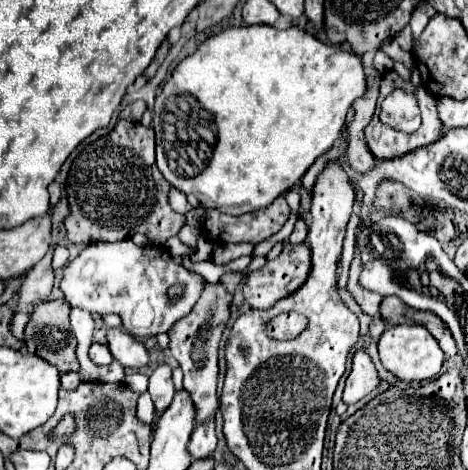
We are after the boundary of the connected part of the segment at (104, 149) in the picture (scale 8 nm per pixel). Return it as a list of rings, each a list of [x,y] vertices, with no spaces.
[[[120,119],[116,127],[106,135],[90,143],[74,161],[66,179],[66,197],[70,205],[70,215],[64,221],[68,239],[72,243],[92,243],[92,241],[122,241],[130,239],[134,233],[144,233],[150,241],[164,243],[168,237],[178,235],[186,217],[172,211],[168,205],[170,183],[160,175],[154,161],[154,131],[132,119]]]

